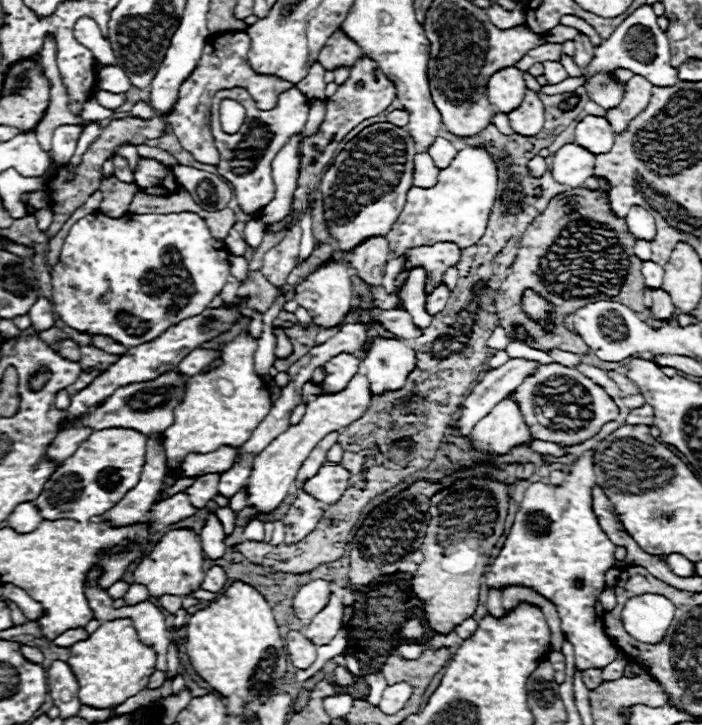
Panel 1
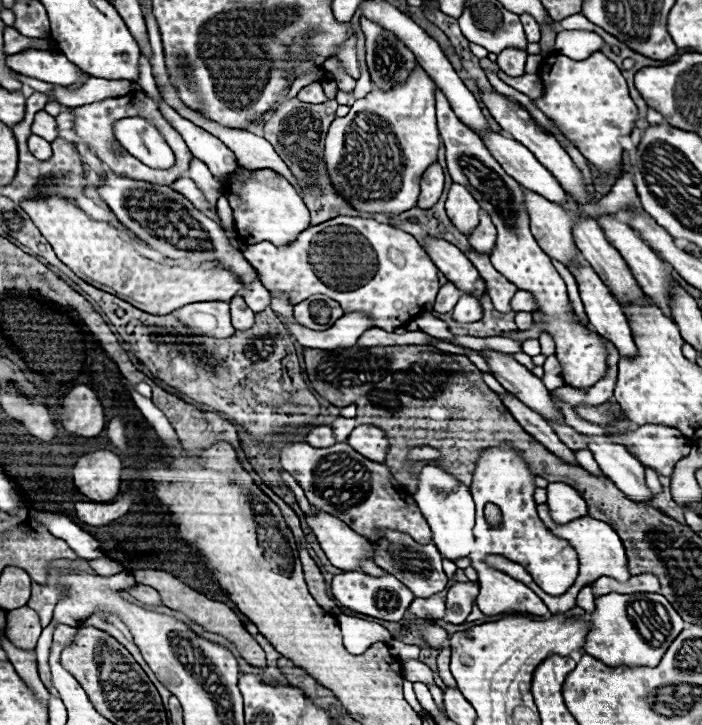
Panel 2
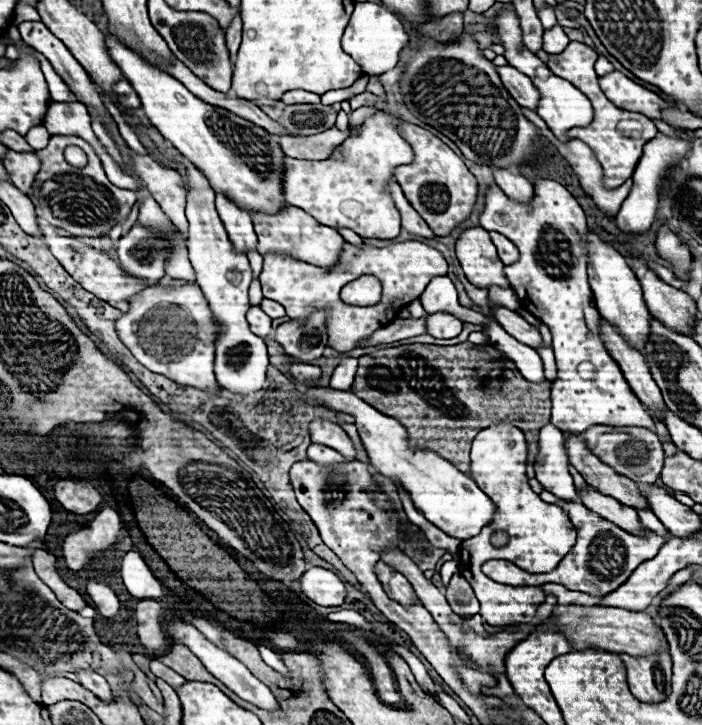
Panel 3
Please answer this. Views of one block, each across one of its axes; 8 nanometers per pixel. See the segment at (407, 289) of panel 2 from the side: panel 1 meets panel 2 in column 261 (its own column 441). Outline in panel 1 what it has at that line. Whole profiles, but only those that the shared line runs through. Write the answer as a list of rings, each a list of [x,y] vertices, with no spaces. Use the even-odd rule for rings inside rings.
[[[438,242],[434,246],[418,246],[412,250],[406,250],[408,258],[410,258],[410,266],[398,276],[396,280],[396,292],[400,290],[400,284],[404,282],[406,274],[410,268],[414,266],[424,266],[430,274],[428,286],[426,290],[432,292],[440,282],[442,282],[442,274],[446,272],[446,268],[450,268],[452,264],[460,262],[460,248],[454,246],[454,242]]]

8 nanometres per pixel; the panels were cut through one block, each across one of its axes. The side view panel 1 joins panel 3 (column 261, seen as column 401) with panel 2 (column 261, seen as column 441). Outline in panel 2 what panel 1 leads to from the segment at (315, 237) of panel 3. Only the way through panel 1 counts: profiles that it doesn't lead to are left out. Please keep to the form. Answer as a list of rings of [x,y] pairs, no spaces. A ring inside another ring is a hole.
[[[270,168],[258,170],[248,182],[232,182],[224,188],[224,194],[234,212],[236,232],[242,240],[274,242],[274,246],[292,244],[300,232],[310,226],[310,212],[302,202],[300,194],[290,186],[286,178],[276,174]]]

